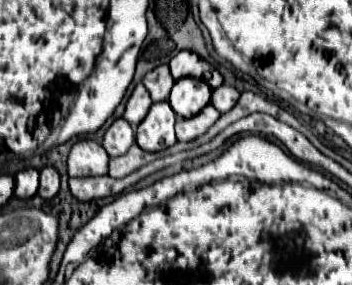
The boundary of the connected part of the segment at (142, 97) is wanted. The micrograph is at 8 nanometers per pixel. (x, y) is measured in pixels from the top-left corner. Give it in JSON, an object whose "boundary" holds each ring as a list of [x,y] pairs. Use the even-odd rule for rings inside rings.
{"boundary":[[[138,83],[138,85],[134,87],[134,91],[132,91],[132,95],[130,95],[128,103],[126,103],[124,119],[126,119],[126,121],[130,121],[130,123],[132,123],[132,127],[136,127],[136,125],[146,117],[146,113],[148,113],[148,109],[150,109],[150,105],[152,105],[152,99],[150,99],[148,91],[144,89],[144,85],[142,85],[142,83]]]}

